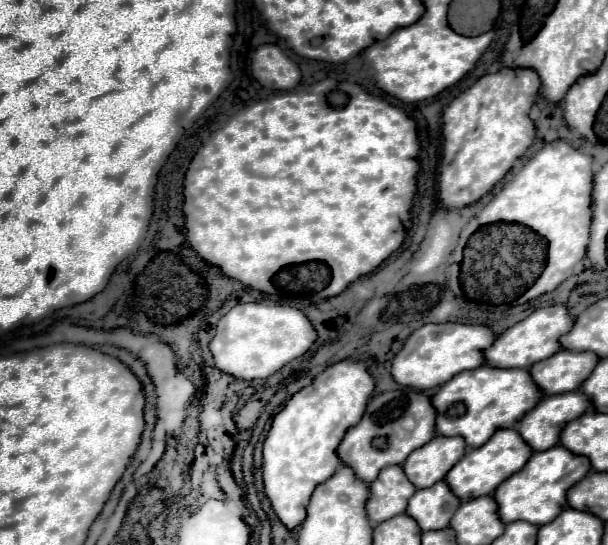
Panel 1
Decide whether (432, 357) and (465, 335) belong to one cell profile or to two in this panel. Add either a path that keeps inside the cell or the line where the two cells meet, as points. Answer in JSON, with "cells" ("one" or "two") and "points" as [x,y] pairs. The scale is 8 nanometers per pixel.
{"cells":"one","points":[[452,340]]}

